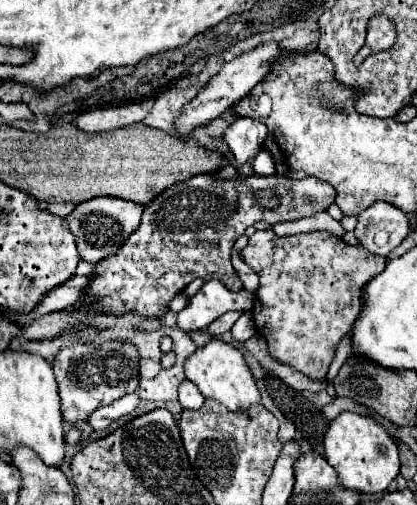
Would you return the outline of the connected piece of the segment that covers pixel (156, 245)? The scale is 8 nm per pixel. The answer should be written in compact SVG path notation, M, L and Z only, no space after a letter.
M212 175L190 177L150 201L140 227L120 251L98 263L96 271L110 271L110 299L102 301L106 313L120 317L138 311L144 317L162 317L172 297L196 277L218 279L230 291L240 291L242 281L230 263L230 255L246 227L256 221L274 225L278 221L312 217L326 211L334 199L336 189L316 177L302 181L280 175L250 175L232 181Z

